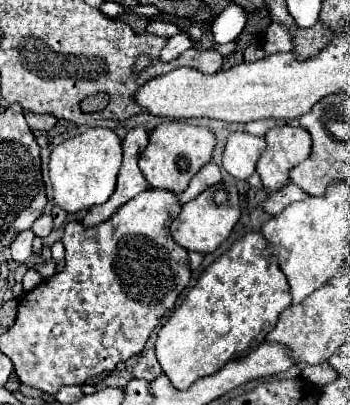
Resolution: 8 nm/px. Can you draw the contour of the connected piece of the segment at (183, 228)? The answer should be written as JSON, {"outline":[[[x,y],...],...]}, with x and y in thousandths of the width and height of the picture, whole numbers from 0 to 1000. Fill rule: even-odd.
{"outline":[[[620,452],[620,462],[609,457],[586,467],[563,491],[523,506],[506,546],[489,551],[489,575],[494,590],[534,620],[609,625],[660,580],[683,536],[689,536],[689,511],[683,511],[677,462],[666,452]]]}

